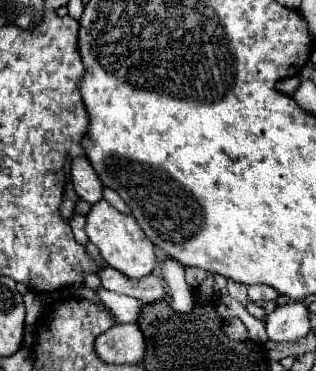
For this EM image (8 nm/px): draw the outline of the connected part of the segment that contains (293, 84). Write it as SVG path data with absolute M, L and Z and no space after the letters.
M292 76L292 78L280 80L280 82L276 84L276 90L278 90L278 92L288 92L288 94L292 96L294 90L298 90L298 84L300 84L300 78L298 78L298 76Z

